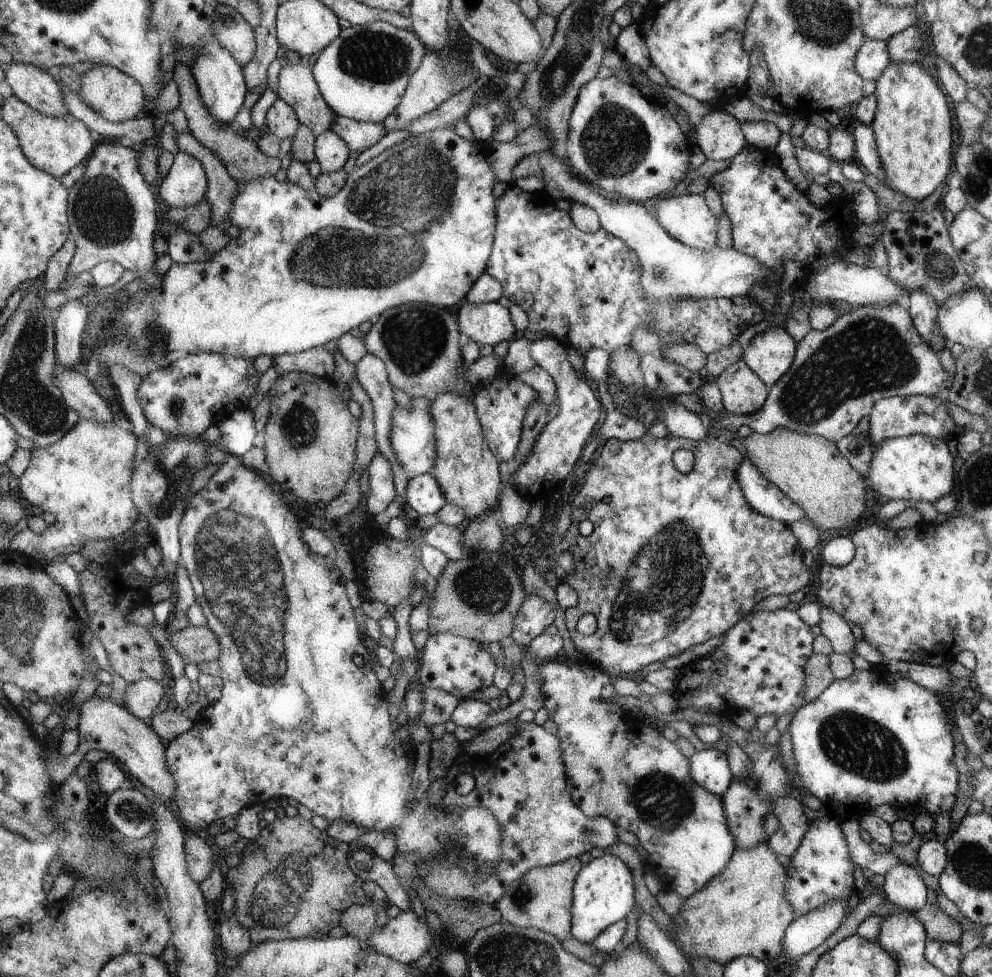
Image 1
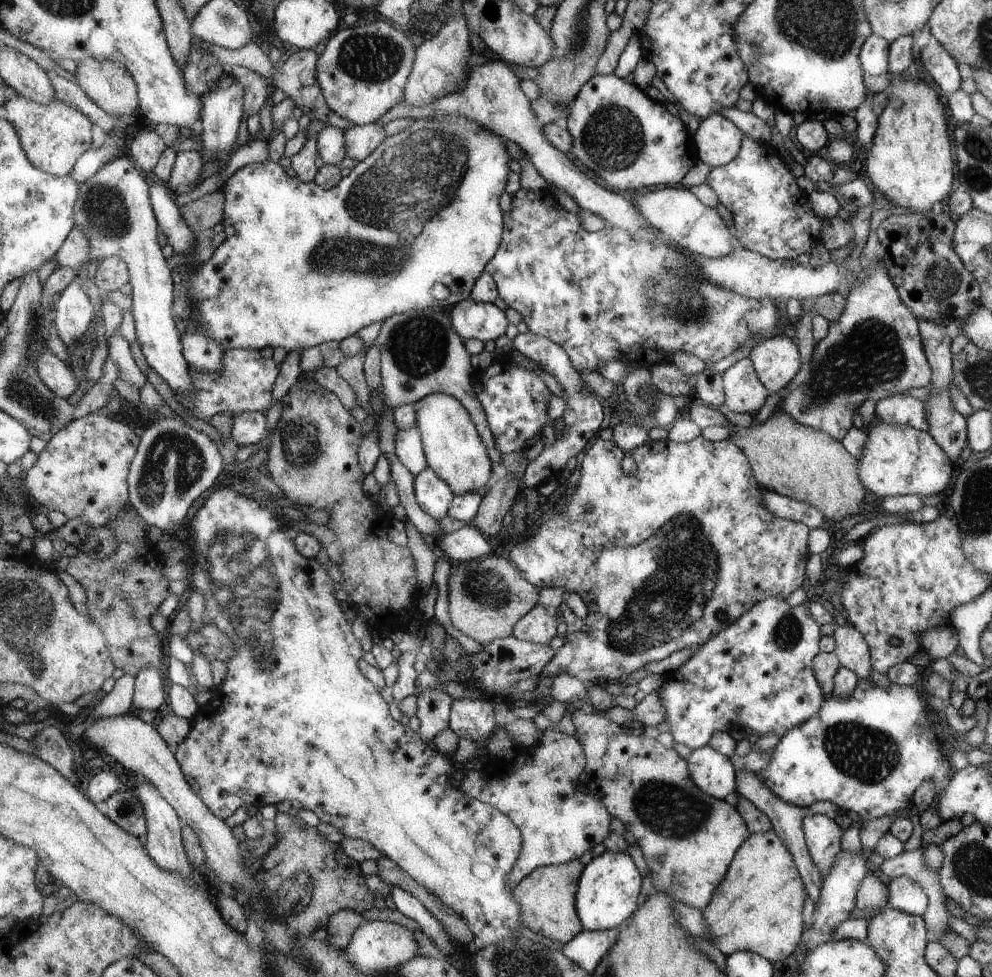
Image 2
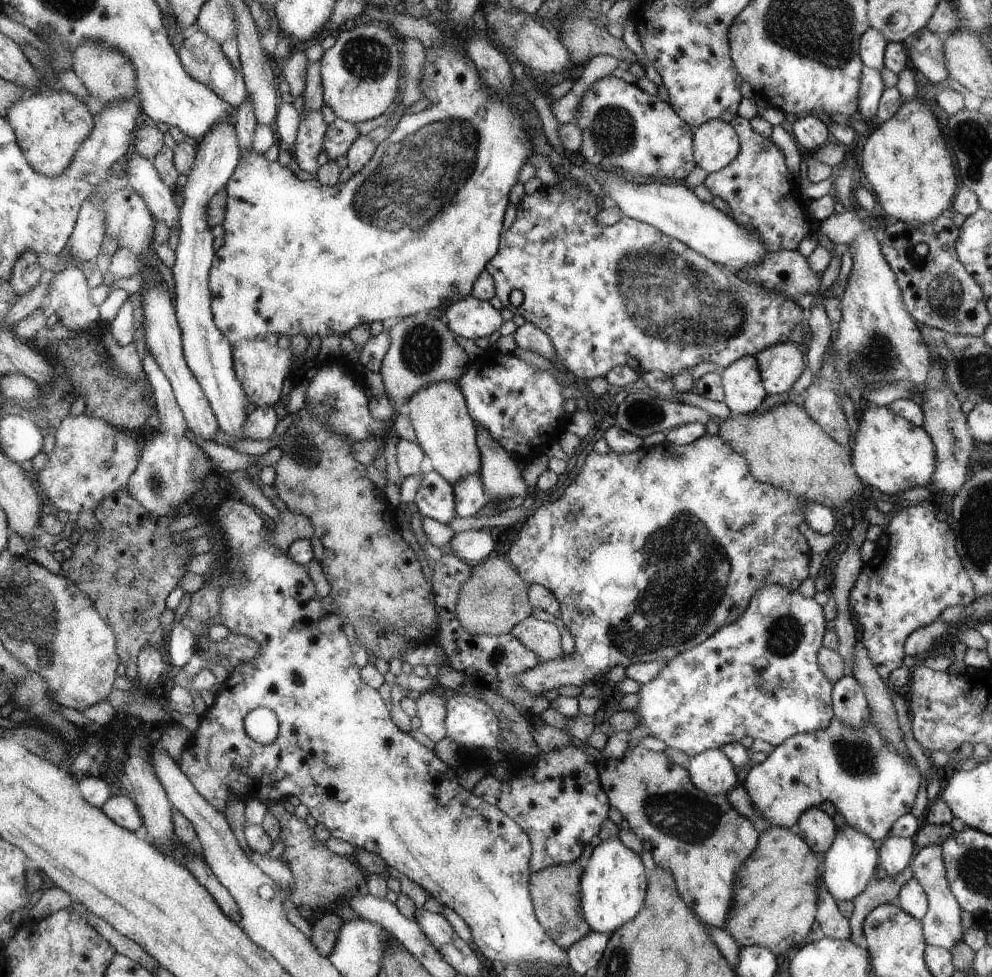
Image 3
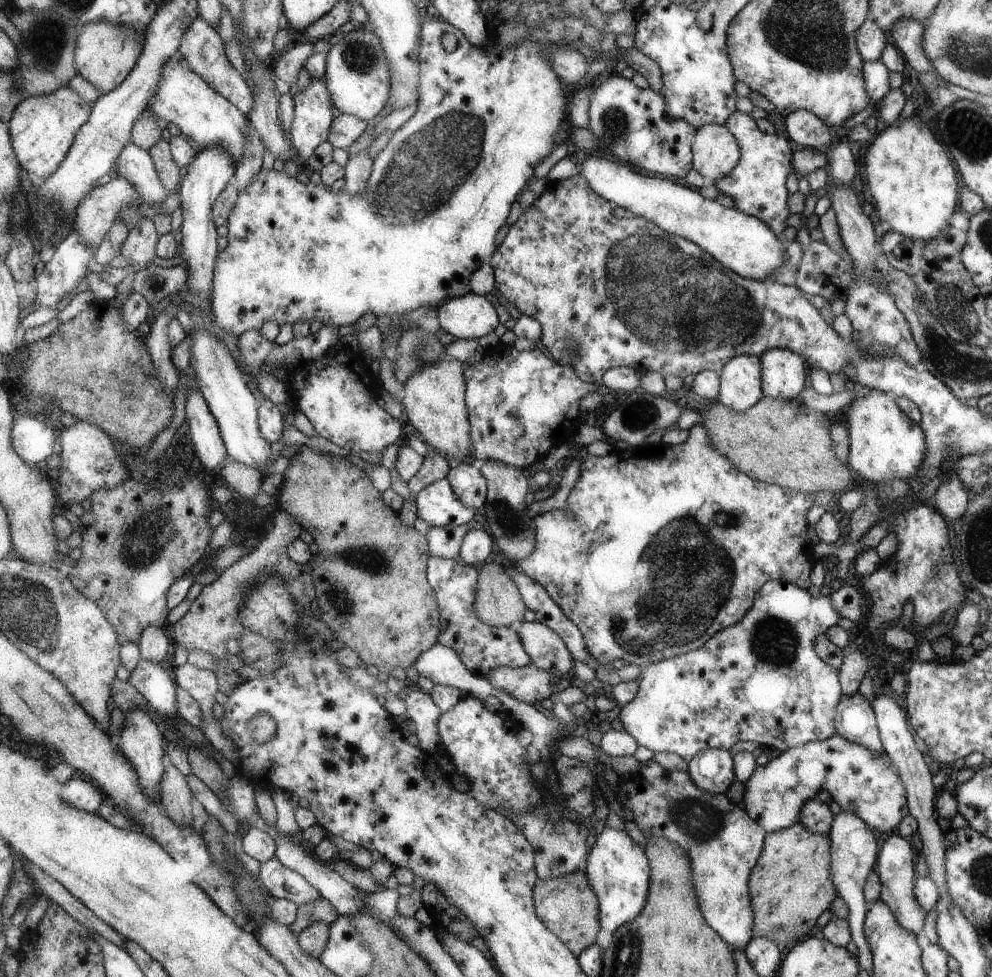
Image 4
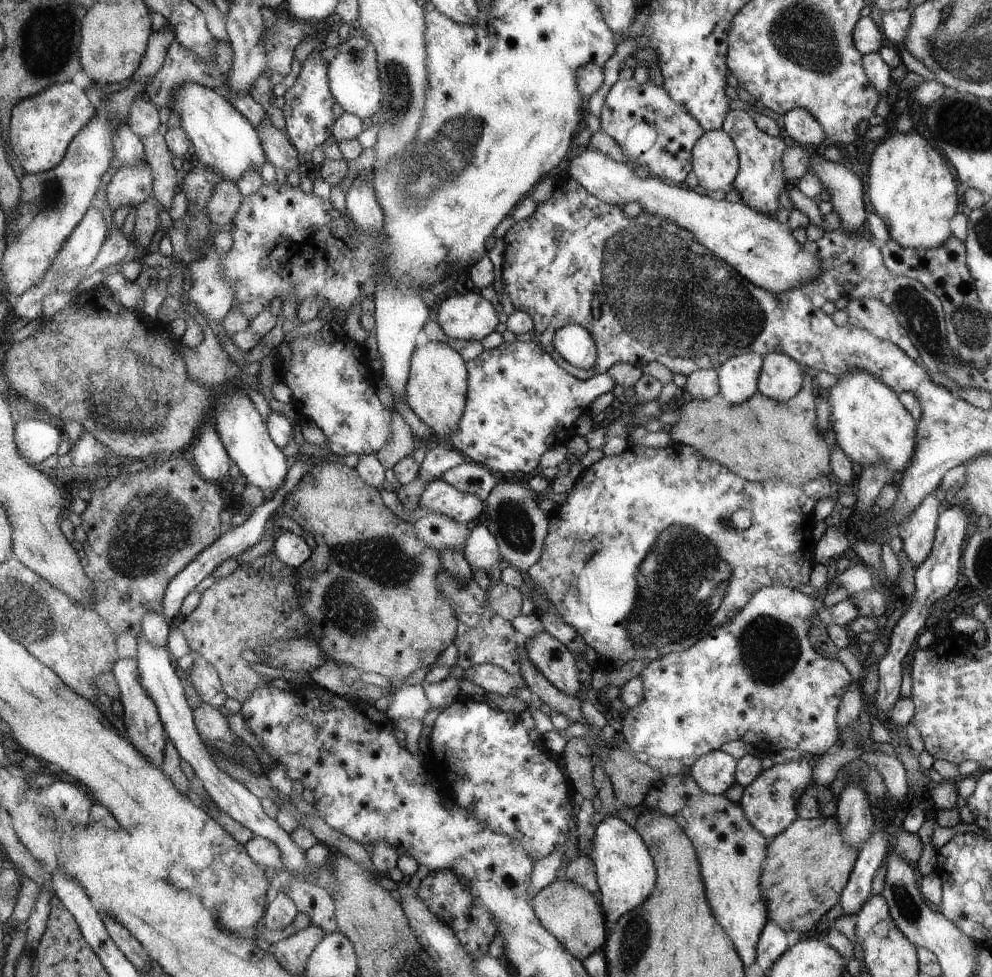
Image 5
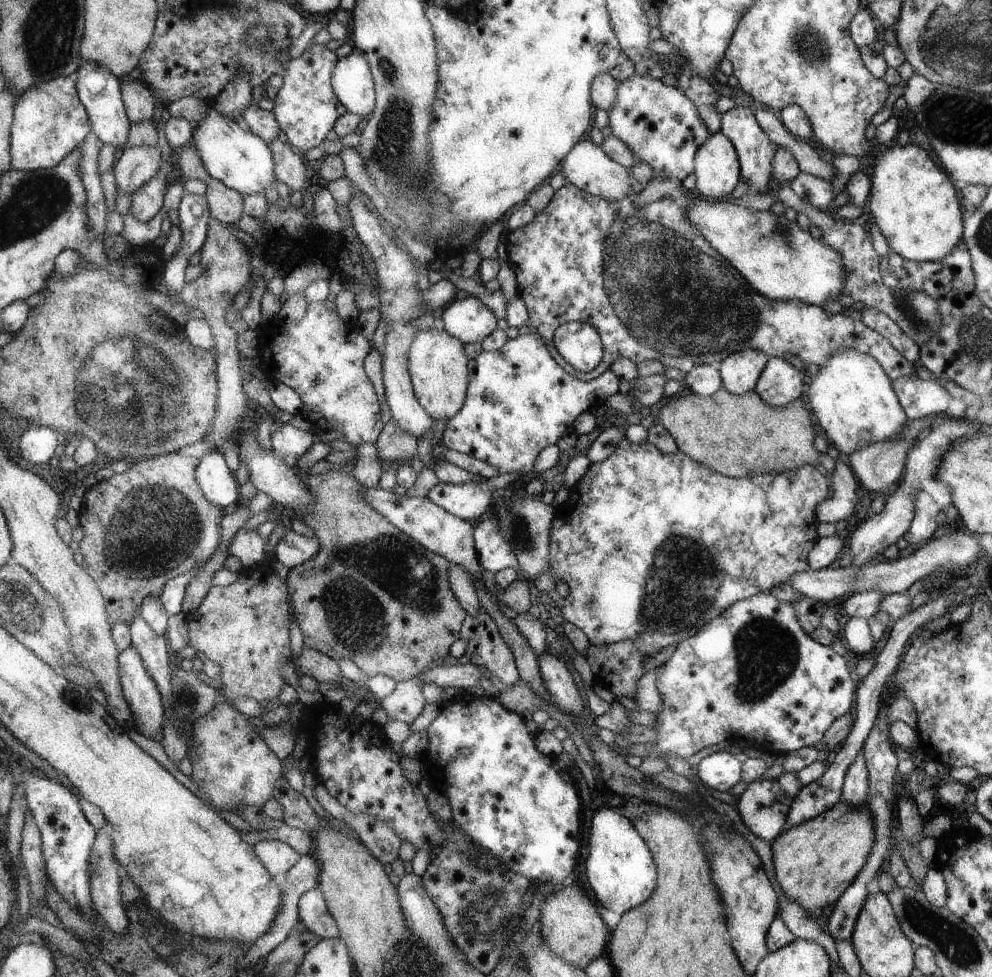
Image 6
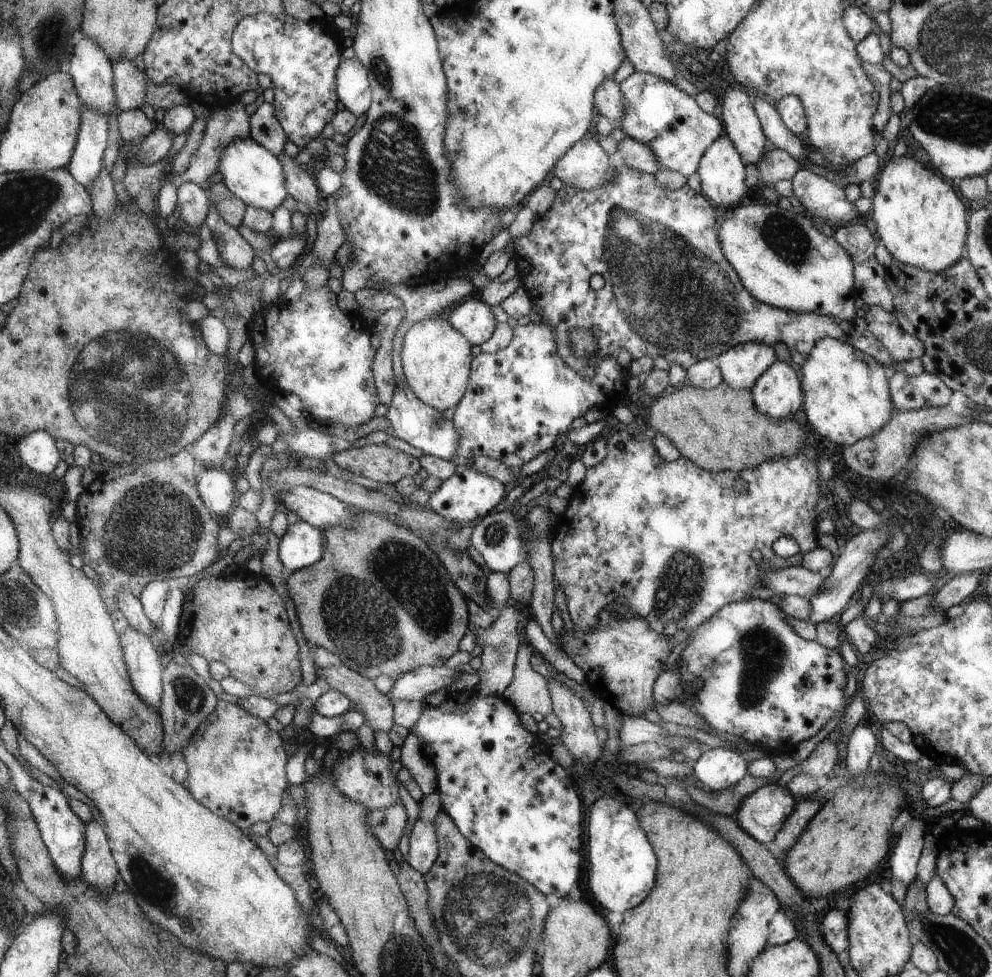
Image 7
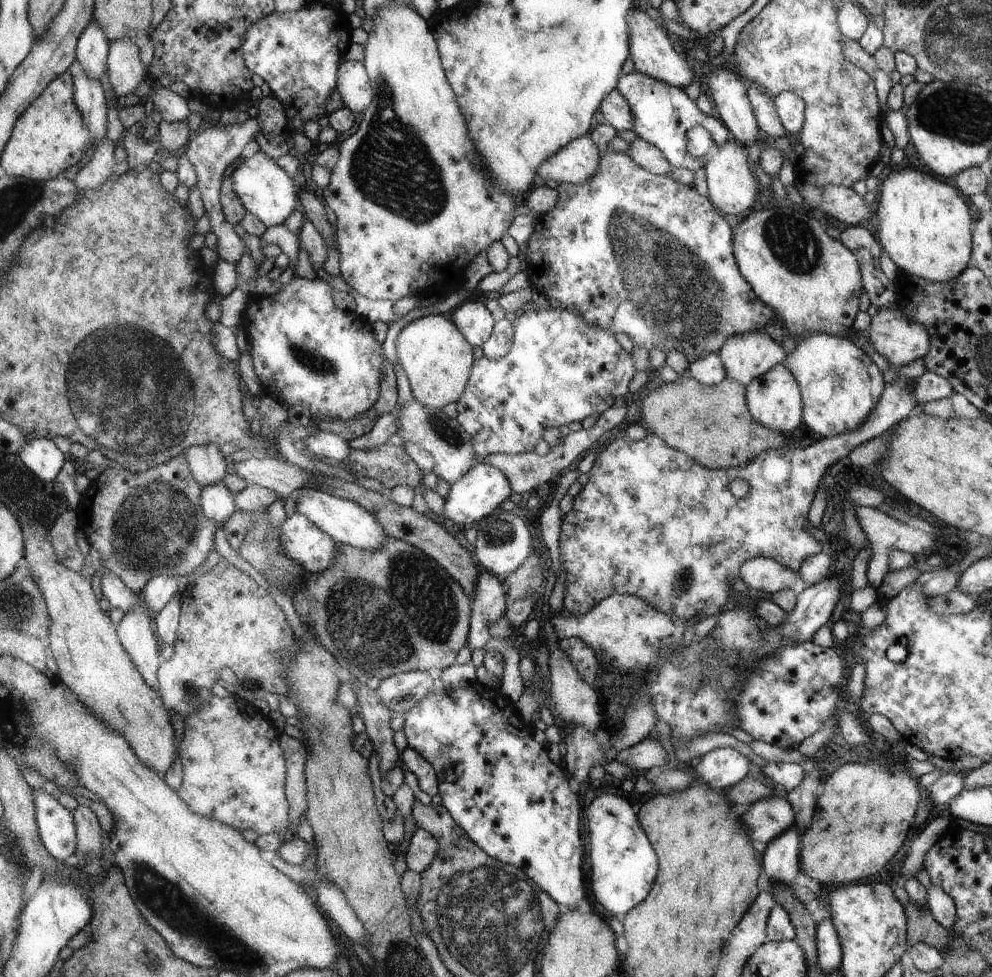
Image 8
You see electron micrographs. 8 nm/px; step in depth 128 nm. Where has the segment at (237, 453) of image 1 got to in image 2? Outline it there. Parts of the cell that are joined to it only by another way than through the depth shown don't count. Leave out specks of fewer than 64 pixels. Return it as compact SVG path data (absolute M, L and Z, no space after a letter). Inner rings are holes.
M246 411L234 418L231 436L238 448L242 448L259 443L264 439L265 432L265 414L260 411Z

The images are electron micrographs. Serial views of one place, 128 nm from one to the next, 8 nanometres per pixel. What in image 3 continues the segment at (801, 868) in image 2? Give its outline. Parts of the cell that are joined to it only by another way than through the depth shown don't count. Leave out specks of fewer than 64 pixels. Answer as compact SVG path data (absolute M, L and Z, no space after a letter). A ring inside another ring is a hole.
M822 879L818 882L818 910L817 919L824 936L838 940L851 938L850 921L847 920L836 906L833 896L826 890Z

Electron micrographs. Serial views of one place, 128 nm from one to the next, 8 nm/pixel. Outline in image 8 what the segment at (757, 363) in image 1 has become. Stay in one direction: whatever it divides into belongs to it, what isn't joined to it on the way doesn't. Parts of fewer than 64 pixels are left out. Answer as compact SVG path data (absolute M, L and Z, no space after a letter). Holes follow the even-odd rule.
M783 364L774 366L774 369L766 372L762 377L751 381L745 387L745 398L752 418L761 423L762 426L769 427L772 431L778 431L789 437L788 432L798 428L804 419L802 415L803 400L800 400L801 388L798 386L795 376Z

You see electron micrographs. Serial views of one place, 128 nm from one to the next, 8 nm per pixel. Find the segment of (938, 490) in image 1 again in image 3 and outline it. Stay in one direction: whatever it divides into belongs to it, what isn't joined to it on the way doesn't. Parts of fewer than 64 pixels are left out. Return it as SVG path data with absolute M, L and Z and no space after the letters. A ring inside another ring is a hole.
M869 402L858 415L858 432L852 443L853 466L856 473L861 477L862 482L868 486L873 486L884 492L884 494L904 493L914 486L931 486L935 473L937 472L937 448L933 444L932 436L925 430L924 426L910 422L909 419L902 418L894 414L889 406L878 406Z

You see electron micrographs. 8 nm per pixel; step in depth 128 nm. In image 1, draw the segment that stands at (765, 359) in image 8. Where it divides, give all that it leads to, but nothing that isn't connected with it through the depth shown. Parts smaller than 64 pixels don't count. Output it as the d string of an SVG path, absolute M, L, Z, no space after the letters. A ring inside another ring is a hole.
M741 358L728 366L715 380L724 412L734 415L755 414L767 401L766 383Z

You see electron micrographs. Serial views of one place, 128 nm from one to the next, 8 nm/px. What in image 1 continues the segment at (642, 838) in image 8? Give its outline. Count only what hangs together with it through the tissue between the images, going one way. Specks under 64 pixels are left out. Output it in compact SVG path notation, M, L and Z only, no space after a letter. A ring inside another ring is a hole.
M606 852L605 856L593 859L575 879L571 937L584 944L594 941L598 934L631 914L637 903L636 893L634 876L620 858Z

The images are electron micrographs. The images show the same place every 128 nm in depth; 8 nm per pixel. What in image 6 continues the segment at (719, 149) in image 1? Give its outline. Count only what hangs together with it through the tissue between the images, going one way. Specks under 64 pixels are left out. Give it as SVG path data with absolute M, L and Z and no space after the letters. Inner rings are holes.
M722 132L713 133L696 155L694 176L702 198L716 201L734 190L740 180L738 160L732 140Z

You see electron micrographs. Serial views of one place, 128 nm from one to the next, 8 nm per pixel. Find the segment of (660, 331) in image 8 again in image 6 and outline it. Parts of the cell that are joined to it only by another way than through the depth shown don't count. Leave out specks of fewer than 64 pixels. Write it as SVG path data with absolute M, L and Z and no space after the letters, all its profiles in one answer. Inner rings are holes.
M566 183L560 190L555 191L550 204L548 204L542 212L536 214L534 220L532 220L530 224L523 228L510 231L507 234L504 243L508 251L507 263L511 266L516 275L517 294L525 301L527 310L529 311L528 324L532 332L543 339L552 359L568 375L572 375L576 379L582 381L590 381L610 370L612 364L620 358L626 358L636 364L643 361L657 361L666 369L669 367L677 368L684 373L689 373L691 369L694 369L699 365L719 365L726 359L726 356L747 349L761 351L763 354L770 356L770 358L783 358L786 354L790 354L790 356L797 356L804 363L808 362L808 364L815 364L822 367L826 365L826 362L829 361L833 354L837 353L839 349L853 349L878 360L881 366L885 368L885 371L888 372L888 376L891 380L906 375L918 377L914 364L906 360L884 335L880 335L872 328L866 327L861 321L856 322L856 320L853 320L850 316L844 316L842 313L828 314L828 312L820 306L810 305L796 300L789 302L774 301L772 299L766 299L764 295L757 294L752 287L748 286L744 276L742 276L732 264L728 263L723 258L722 254L716 251L709 242L706 241L706 238L702 236L698 228L690 223L689 211L691 210L693 199L690 198L688 194L679 191L672 196L643 206L634 203L633 198L634 196L632 194L628 194L628 196L622 198L620 201L606 202L601 197L594 197L588 192L573 186L572 183ZM571 321L590 324L593 328L596 328L596 331L599 333L604 351L603 358L600 364L596 366L596 369L593 369L591 372L582 373L570 367L570 364L566 363L566 360L562 358L553 344L553 333L561 325Z

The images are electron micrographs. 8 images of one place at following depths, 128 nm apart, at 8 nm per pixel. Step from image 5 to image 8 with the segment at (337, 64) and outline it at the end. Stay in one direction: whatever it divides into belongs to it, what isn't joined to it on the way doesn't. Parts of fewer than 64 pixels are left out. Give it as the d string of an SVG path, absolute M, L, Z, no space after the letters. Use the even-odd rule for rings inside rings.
M356 61L344 62L338 74L338 92L347 107L354 113L364 113L372 104L374 92L372 80L365 64Z

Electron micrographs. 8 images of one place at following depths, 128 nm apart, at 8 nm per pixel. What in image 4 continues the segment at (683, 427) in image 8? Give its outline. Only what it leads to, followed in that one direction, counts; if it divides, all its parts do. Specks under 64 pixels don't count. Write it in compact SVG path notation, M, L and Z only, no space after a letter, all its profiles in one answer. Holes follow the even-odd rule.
M766 396L746 412L732 410L719 402L708 405L700 416L713 446L734 462L734 466L742 466L742 470L756 481L804 494L816 494L822 490L842 494L852 482L847 462L842 462L835 452L826 413L810 409L799 399Z

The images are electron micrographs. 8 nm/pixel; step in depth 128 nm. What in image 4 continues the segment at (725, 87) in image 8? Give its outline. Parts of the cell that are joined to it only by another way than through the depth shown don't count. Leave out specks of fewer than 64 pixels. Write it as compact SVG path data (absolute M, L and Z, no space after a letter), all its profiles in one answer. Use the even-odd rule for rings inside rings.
M743 112L733 113L725 125L737 137L741 147L741 160L738 161L733 172L724 178L712 182L720 193L730 196L734 200L736 210L744 214L762 219L769 223L782 240L788 240L782 235L788 218L788 174L790 174L790 158L792 158L791 140L780 130L778 134L766 134L758 126L757 121L749 114Z

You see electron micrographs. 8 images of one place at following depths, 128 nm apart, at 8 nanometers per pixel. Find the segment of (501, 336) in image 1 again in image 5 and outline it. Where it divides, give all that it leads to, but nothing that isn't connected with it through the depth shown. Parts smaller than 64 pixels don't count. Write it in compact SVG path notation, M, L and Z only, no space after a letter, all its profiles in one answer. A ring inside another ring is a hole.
M470 292L444 299L436 312L436 321L448 338L482 341L495 332L498 316L488 300Z

